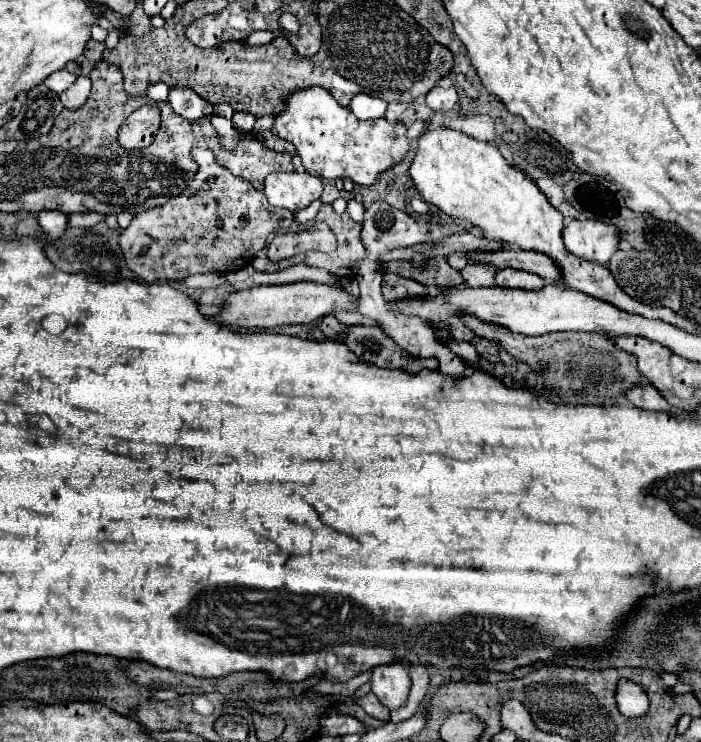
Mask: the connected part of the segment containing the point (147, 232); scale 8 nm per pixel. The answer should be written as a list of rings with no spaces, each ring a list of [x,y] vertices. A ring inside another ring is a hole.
[[[192,149],[192,159],[196,161],[198,171],[188,187],[178,197],[172,197],[166,205],[136,213],[132,223],[120,233],[120,249],[128,269],[146,283],[182,281],[194,273],[220,273],[226,267],[242,267],[254,259],[274,229],[288,229],[292,225],[292,211],[272,207],[266,201],[264,191],[252,187],[250,181],[236,177],[226,167],[218,165],[212,151]]]

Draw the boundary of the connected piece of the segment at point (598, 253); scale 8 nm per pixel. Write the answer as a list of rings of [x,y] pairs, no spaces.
[[[570,221],[566,223],[562,237],[570,253],[600,265],[608,265],[618,249],[618,229],[602,221]]]

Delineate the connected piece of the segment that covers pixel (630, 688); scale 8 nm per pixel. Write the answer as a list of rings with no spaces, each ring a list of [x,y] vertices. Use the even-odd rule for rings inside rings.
[[[620,681],[618,683],[618,709],[620,713],[624,713],[626,717],[642,717],[648,709],[648,697],[642,691],[642,687],[638,683],[632,681]]]

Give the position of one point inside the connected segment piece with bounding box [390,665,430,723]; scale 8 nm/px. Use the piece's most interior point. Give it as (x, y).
(419, 674)

